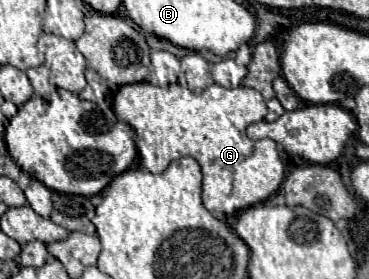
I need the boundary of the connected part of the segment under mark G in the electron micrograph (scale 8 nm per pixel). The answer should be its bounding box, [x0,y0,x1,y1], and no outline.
[114,43,285,221]

